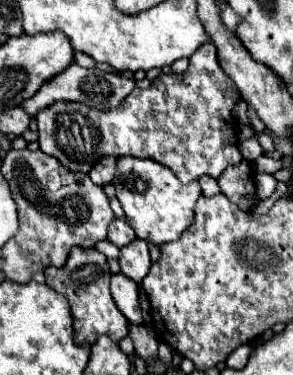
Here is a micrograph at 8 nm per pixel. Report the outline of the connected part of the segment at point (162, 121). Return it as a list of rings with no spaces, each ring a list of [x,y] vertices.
[[[208,41],[203,44],[190,58],[187,70],[182,75],[162,75],[148,89],[134,89],[120,107],[110,111],[96,111],[88,105],[56,101],[48,109],[42,109],[36,115],[38,133],[40,133],[40,149],[46,155],[56,157],[66,169],[88,173],[92,165],[106,155],[122,157],[132,155],[140,159],[154,159],[160,165],[172,169],[182,183],[196,181],[200,175],[218,177],[226,167],[242,161],[236,139],[236,123],[232,117],[234,103],[240,99],[240,93],[234,81],[222,71],[216,59],[216,47]]]

